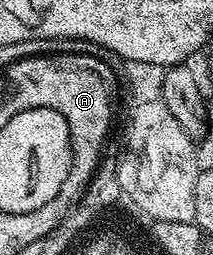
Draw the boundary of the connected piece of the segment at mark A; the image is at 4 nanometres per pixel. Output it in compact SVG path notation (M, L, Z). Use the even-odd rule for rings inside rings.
M35 58L35 66L27 66L23 72L23 80L19 84L21 92L17 92L17 104L21 104L24 112L32 108L50 108L63 118L69 127L69 144L73 148L73 164L69 167L67 178L55 194L53 204L58 200L65 200L65 207L61 212L70 212L80 202L85 190L89 187L91 178L103 161L103 153L99 150L99 142L110 139L109 131L113 128L113 114L115 104L107 104L105 90L97 82L95 76L81 74L81 72L61 72L44 64L40 58ZM23 80L33 80L33 88L41 88L41 92L25 92Z

